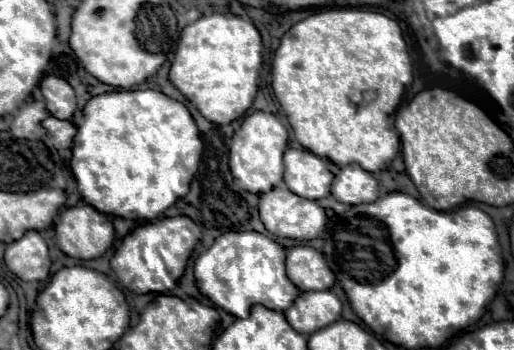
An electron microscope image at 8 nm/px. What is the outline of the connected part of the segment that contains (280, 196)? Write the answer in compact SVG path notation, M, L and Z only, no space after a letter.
M277 186L267 194L259 196L259 216L269 234L281 236L281 238L293 238L293 240L313 240L317 238L327 222L325 210L315 202L301 198L293 194L287 186Z

